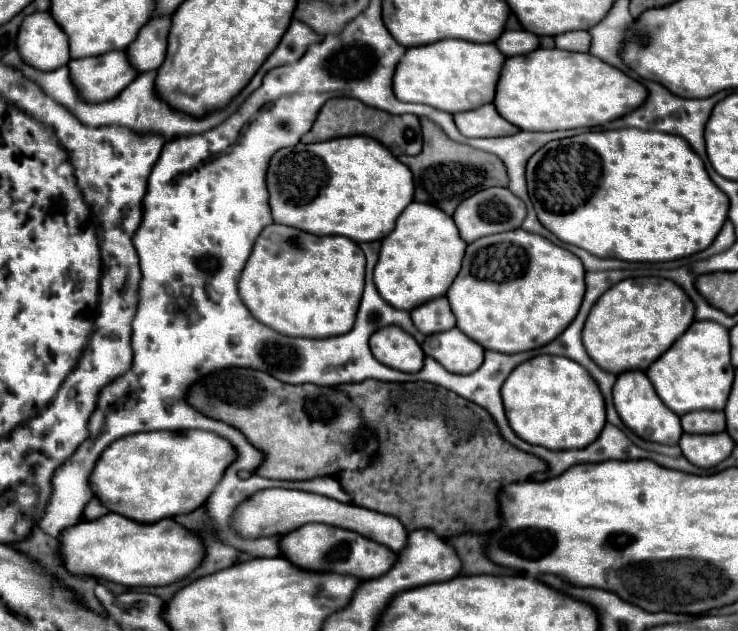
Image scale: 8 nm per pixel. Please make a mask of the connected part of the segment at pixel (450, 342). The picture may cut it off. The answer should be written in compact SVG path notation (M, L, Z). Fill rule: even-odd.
M458 328L426 336L422 350L454 374L470 374L478 370L484 360L484 348L458 332Z

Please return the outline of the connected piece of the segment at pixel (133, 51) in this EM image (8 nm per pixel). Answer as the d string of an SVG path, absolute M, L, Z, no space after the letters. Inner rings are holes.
M156 16L146 26L142 26L138 38L128 46L126 52L138 72L160 68L166 56L170 26L172 26L170 16Z

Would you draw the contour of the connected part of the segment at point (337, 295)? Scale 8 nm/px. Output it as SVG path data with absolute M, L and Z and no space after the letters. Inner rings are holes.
M266 226L240 274L238 290L262 324L284 336L330 338L350 332L364 288L364 254L344 236L314 236L290 226Z

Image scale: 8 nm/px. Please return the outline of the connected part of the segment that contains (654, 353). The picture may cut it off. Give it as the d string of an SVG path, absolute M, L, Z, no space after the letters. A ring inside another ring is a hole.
M626 278L614 284L590 310L582 340L590 358L608 372L646 370L694 322L694 302L672 280Z

